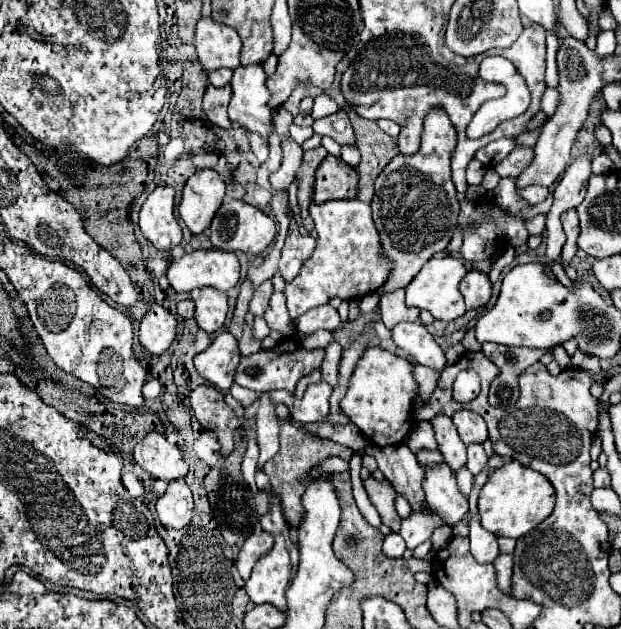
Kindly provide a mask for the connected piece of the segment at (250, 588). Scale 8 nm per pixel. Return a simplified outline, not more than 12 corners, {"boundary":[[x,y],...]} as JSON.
{"boundary":[[276,496],[260,518],[274,546],[254,566],[246,592],[254,604],[286,610],[298,548]]}

